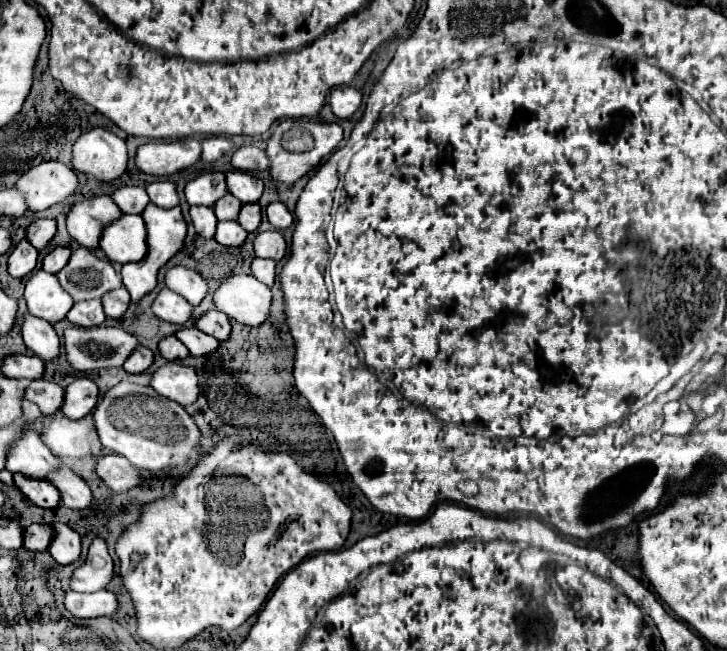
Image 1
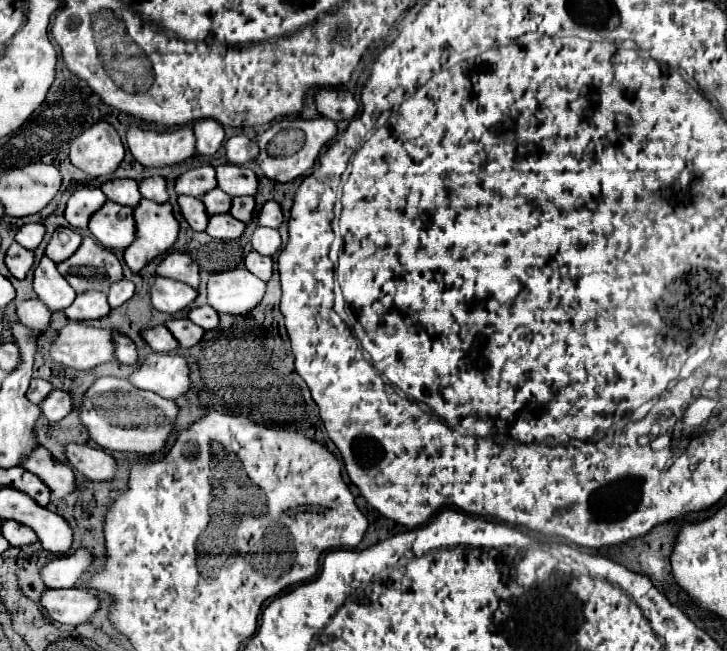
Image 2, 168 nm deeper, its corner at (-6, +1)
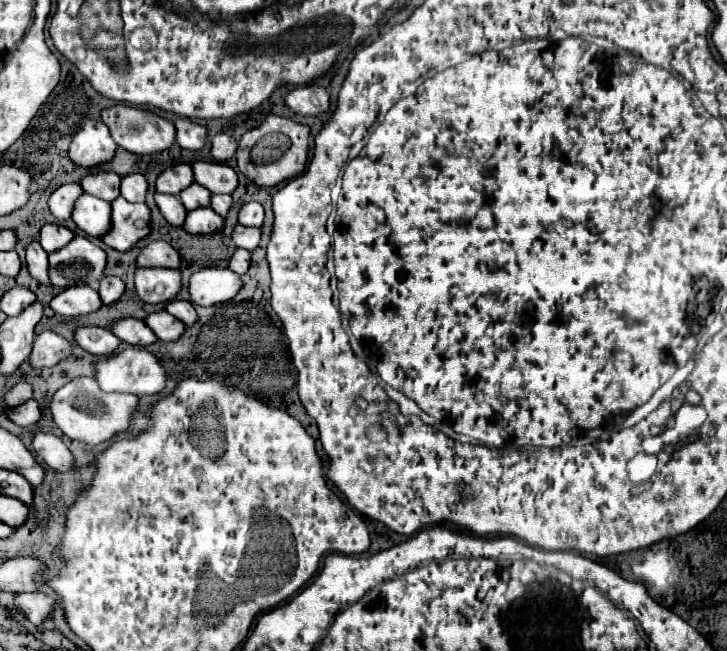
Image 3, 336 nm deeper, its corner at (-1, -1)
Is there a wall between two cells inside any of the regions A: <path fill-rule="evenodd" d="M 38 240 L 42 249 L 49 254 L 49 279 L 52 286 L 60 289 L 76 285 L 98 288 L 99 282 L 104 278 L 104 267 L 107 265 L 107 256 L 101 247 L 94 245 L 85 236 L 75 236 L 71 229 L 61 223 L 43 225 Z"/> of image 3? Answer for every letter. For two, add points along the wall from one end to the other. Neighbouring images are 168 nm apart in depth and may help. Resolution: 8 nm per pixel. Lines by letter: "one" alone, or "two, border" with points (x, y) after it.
A: two, border (74, 235), (66, 244), (48, 253)

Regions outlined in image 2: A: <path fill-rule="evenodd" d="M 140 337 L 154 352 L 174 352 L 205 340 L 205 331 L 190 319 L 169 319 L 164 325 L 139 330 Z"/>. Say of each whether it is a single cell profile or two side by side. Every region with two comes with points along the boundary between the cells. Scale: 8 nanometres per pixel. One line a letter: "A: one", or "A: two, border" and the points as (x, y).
A: two, border (164, 324), (172, 336), (180, 347)

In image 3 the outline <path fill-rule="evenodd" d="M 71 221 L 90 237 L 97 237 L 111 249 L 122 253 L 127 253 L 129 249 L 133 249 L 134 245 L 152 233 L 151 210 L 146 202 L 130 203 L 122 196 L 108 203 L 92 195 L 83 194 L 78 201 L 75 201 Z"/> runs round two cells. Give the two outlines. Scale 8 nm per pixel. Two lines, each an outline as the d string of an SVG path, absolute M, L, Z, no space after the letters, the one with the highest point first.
M83 194L75 201L71 221L90 237L101 239L111 229L111 203Z
M122 196L111 202L111 229L101 238L105 245L127 253L151 233L152 216L146 202L130 203Z

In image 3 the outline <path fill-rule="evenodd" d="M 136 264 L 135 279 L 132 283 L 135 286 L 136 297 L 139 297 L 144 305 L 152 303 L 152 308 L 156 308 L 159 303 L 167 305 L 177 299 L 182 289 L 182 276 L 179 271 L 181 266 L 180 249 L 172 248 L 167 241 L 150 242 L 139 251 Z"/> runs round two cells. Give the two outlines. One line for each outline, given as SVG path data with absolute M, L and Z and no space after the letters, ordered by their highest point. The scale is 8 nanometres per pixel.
M157 240L145 245L136 258L137 267L180 269L180 249L172 248L167 241Z
M137 267L135 279L132 283L135 286L136 297L139 297L144 305L147 306L148 303L152 303L152 308L156 308L159 303L167 305L167 303L177 299L177 296L182 289L182 276L177 269Z

